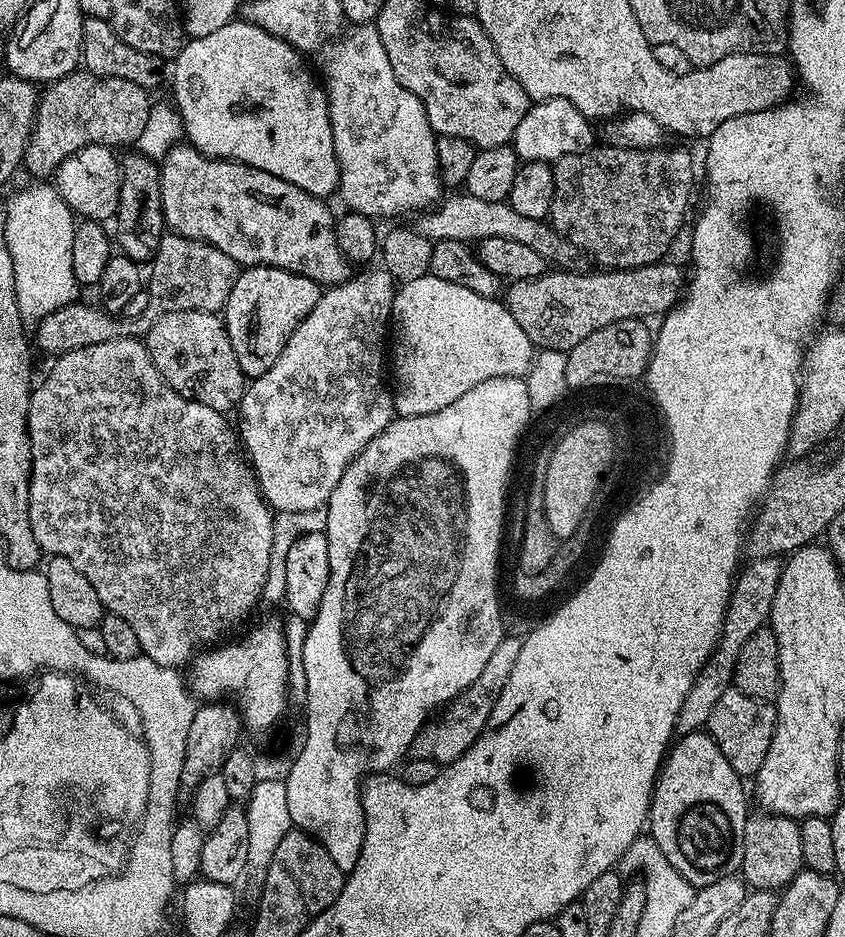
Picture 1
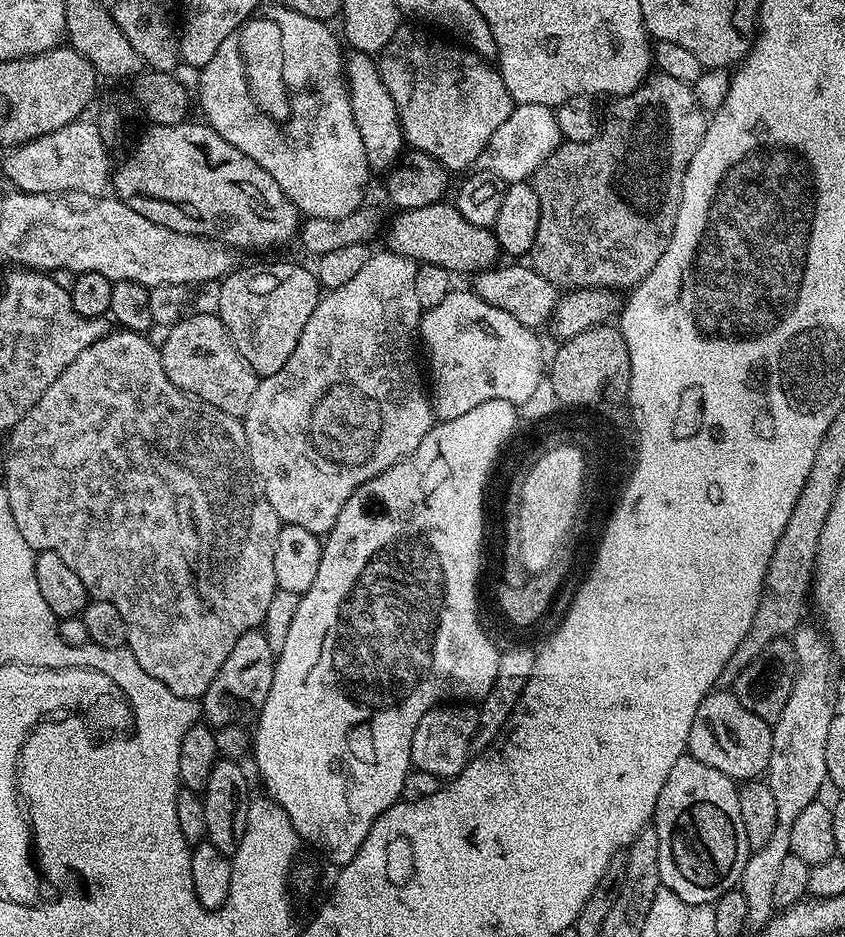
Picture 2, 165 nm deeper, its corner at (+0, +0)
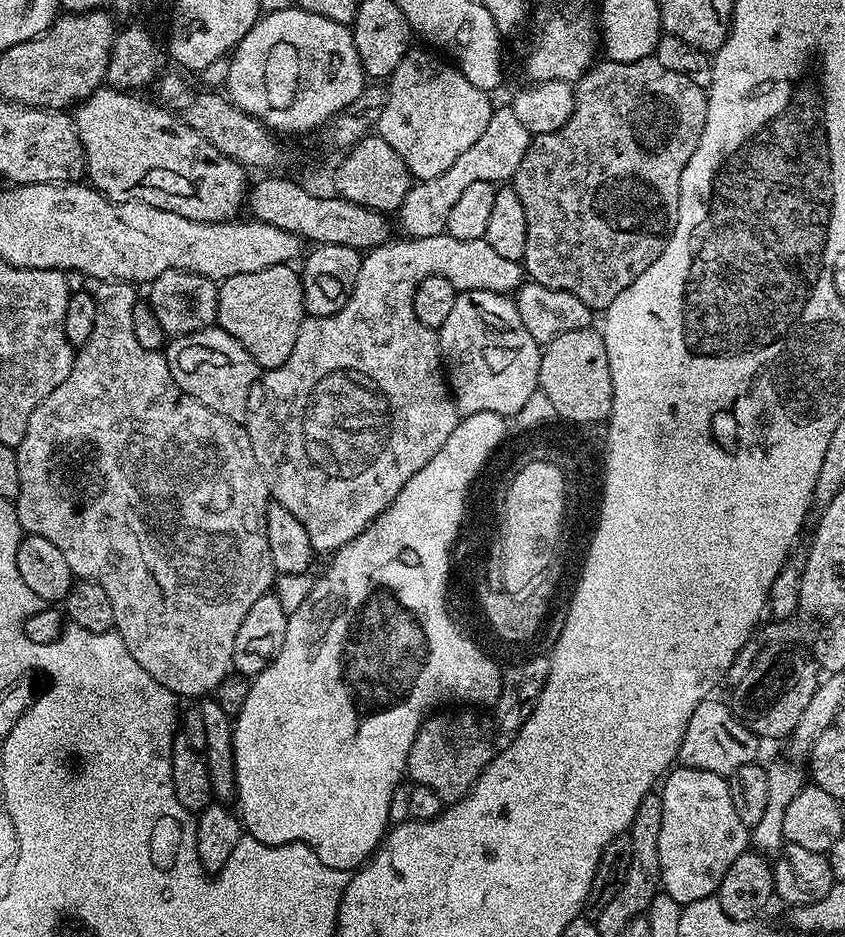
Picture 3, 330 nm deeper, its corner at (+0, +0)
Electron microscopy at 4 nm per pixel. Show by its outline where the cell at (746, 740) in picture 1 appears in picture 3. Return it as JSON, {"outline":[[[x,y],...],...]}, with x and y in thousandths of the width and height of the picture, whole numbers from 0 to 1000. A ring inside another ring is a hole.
{"outline":[[[839,745],[828,750],[826,758],[821,758],[821,762],[817,762],[817,771],[812,775],[812,783],[805,793],[802,808],[804,814],[808,819],[836,822],[860,830],[866,827],[869,822],[873,822],[873,818],[889,815],[898,808],[895,806],[899,803],[901,791],[872,766],[870,759],[860,750],[857,751],[851,751],[847,745]]]}

